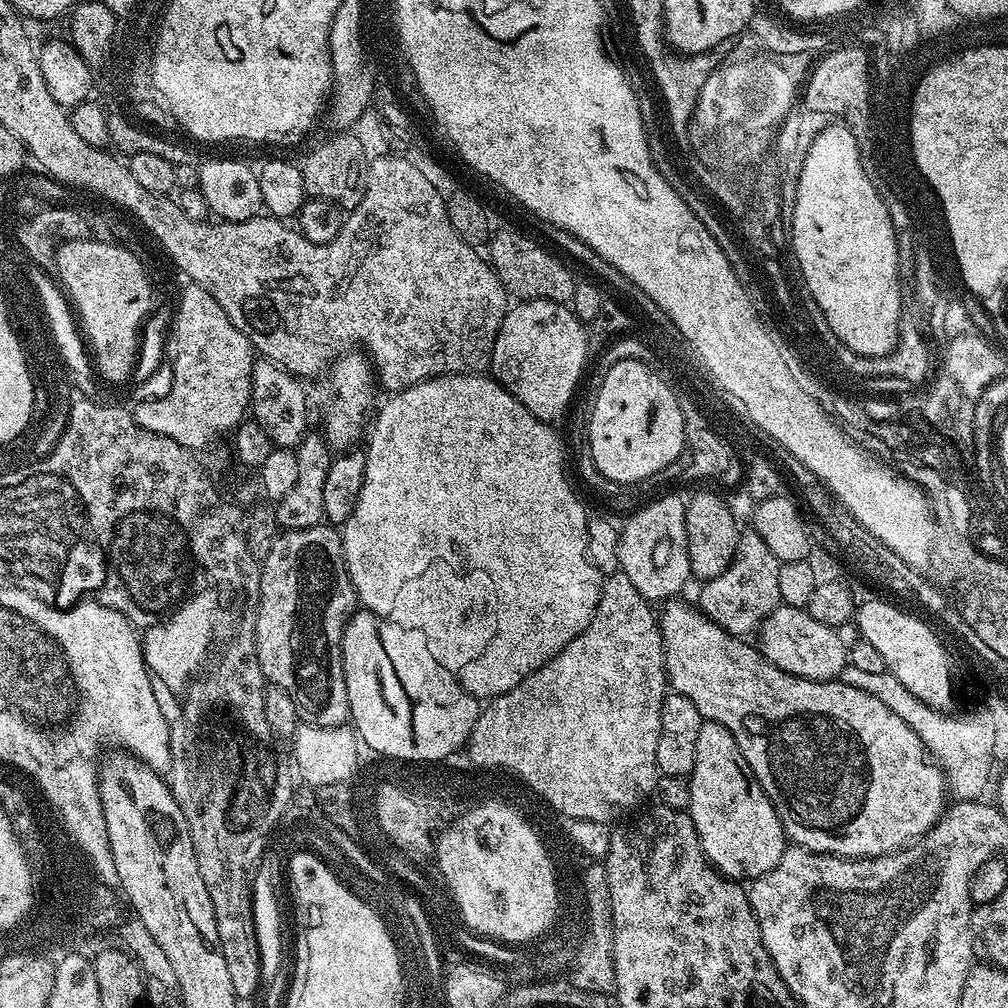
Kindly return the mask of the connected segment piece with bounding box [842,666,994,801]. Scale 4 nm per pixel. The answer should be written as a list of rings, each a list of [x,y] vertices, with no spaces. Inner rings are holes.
[[[848,666],[842,673],[842,680],[858,690],[866,690],[866,694],[874,694],[878,702],[894,710],[894,714],[898,714],[898,718],[902,718],[902,722],[906,722],[906,726],[910,726],[910,730],[914,730],[918,738],[922,738],[932,759],[944,771],[944,783],[948,785],[949,793],[956,796],[957,801],[980,800],[987,788],[989,791],[990,781],[993,779],[994,726],[986,711],[968,712],[965,716],[939,712],[937,708],[926,706],[922,698],[916,698],[906,686],[902,686],[902,682],[898,682],[898,678],[894,678],[894,674],[887,671],[882,674],[869,674]]]

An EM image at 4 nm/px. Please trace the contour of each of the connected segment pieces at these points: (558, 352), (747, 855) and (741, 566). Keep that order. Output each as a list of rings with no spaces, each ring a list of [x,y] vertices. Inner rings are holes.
[[[526,300],[509,307],[504,313],[504,321],[496,335],[496,341],[492,347],[492,363],[490,365],[491,375],[503,386],[508,393],[514,398],[518,398],[518,402],[522,402],[522,406],[526,406],[526,410],[530,410],[530,414],[534,414],[539,420],[545,422],[555,421],[555,416],[560,416],[568,408],[568,403],[572,400],[572,395],[576,392],[576,383],[580,380],[580,375],[584,372],[584,363],[588,360],[588,336],[584,333],[585,325],[576,315],[572,313],[571,307],[567,303],[557,302],[555,300]]]
[[[706,722],[698,730],[698,754],[690,777],[690,806],[686,811],[694,822],[705,858],[730,880],[751,882],[770,871],[782,858],[786,847],[782,822],[726,726]]]
[[[755,530],[741,531],[730,566],[726,566],[718,578],[703,581],[701,588],[704,589],[698,601],[700,611],[731,636],[751,637],[751,632],[753,635],[765,618],[775,608],[781,607],[778,594],[778,570],[781,563]]]

